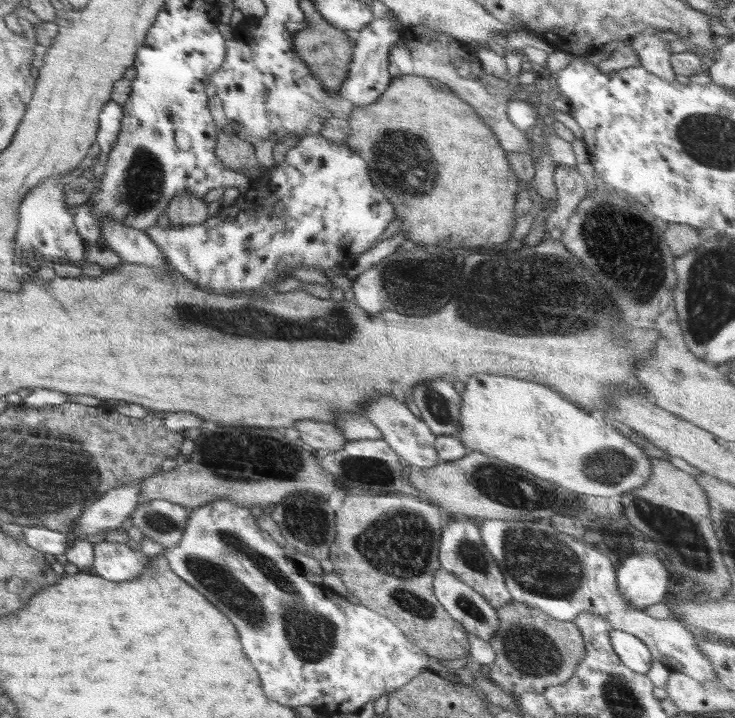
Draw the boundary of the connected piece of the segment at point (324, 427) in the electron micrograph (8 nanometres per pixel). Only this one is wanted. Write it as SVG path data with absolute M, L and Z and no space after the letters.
M302 420L292 428L298 429L299 438L316 452L342 450L347 443L343 432L332 423Z

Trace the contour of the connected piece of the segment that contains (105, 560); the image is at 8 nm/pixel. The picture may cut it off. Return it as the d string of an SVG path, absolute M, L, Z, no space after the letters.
M103 541L94 545L92 567L98 576L106 580L126 582L138 578L152 560L142 550L136 551L127 544Z

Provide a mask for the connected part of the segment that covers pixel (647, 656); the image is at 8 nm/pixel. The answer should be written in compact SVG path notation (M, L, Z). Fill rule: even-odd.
M612 630L610 644L628 669L646 675L653 661L648 647L639 638L622 630Z

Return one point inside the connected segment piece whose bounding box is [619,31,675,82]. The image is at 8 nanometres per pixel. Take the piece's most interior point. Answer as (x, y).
(654, 53)

